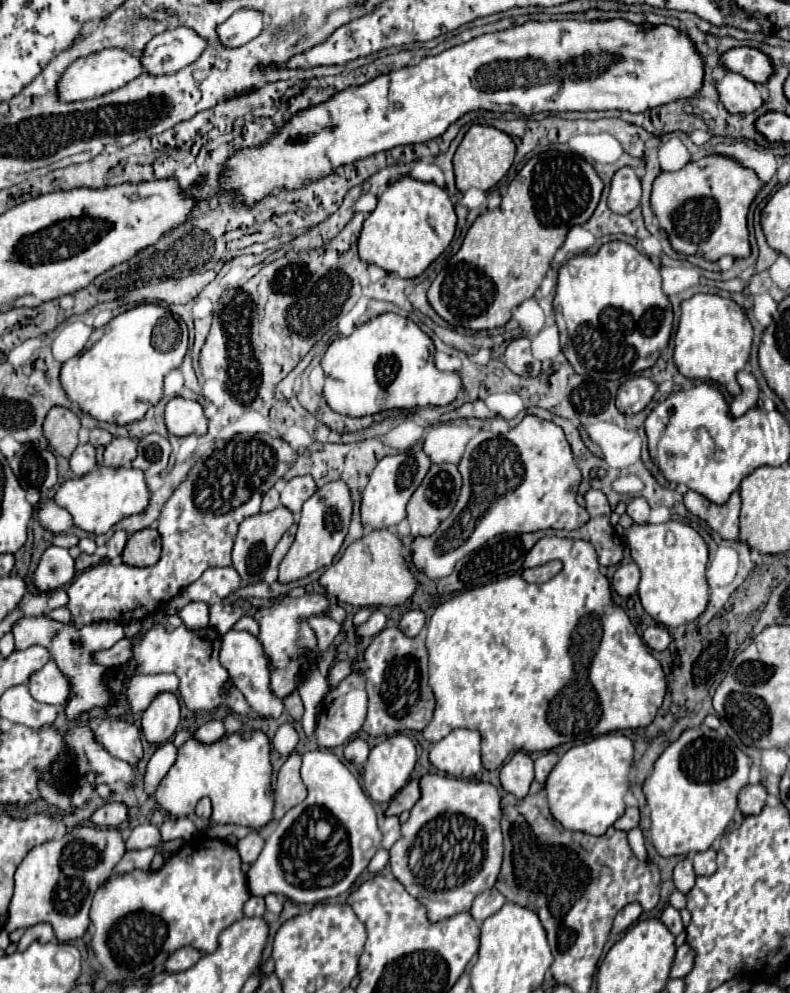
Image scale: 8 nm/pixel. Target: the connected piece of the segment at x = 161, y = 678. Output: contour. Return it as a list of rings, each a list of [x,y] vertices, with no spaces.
[[[136,675],[128,681],[128,701],[134,713],[144,713],[148,705],[160,693],[176,693],[178,691],[178,677],[176,675]]]

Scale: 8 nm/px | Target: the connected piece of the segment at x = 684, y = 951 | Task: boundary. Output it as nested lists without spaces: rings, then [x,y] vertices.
[[[682,945],[678,947],[678,953],[676,953],[676,959],[674,959],[674,965],[672,965],[672,971],[670,971],[670,977],[686,977],[694,967],[694,951],[690,949],[690,945]]]

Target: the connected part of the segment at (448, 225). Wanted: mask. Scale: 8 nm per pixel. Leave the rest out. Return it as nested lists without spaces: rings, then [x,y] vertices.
[[[402,177],[382,193],[376,211],[364,221],[358,239],[360,259],[368,265],[378,265],[388,273],[396,273],[398,277],[414,279],[444,253],[454,231],[456,213],[448,193],[434,183],[420,183],[412,177]]]

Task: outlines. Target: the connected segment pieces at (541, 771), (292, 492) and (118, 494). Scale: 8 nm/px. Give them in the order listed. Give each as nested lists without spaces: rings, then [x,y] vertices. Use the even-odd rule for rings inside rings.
[[[548,751],[548,753],[542,753],[536,761],[534,761],[534,769],[536,769],[536,781],[538,783],[546,783],[550,771],[554,769],[554,763],[558,763],[558,755],[554,751]]]
[[[310,475],[294,477],[286,483],[286,487],[280,495],[280,501],[286,509],[290,509],[294,515],[298,515],[302,509],[302,503],[306,499],[310,499],[310,495],[314,495],[314,493],[316,493],[316,483]]]
[[[100,467],[84,477],[68,479],[54,495],[54,503],[64,507],[74,517],[74,525],[94,535],[108,533],[124,517],[146,511],[148,501],[150,501],[150,491],[144,473],[132,467],[120,467],[120,469]]]

